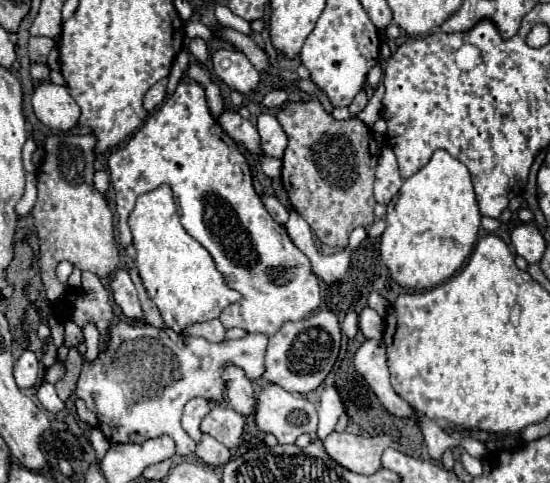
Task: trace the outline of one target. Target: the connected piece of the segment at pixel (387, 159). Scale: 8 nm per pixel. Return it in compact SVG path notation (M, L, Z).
M384 147L378 167L376 167L376 183L374 183L376 201L382 205L388 205L390 199L398 193L400 185L402 185L402 177L398 171L396 155L390 147Z

